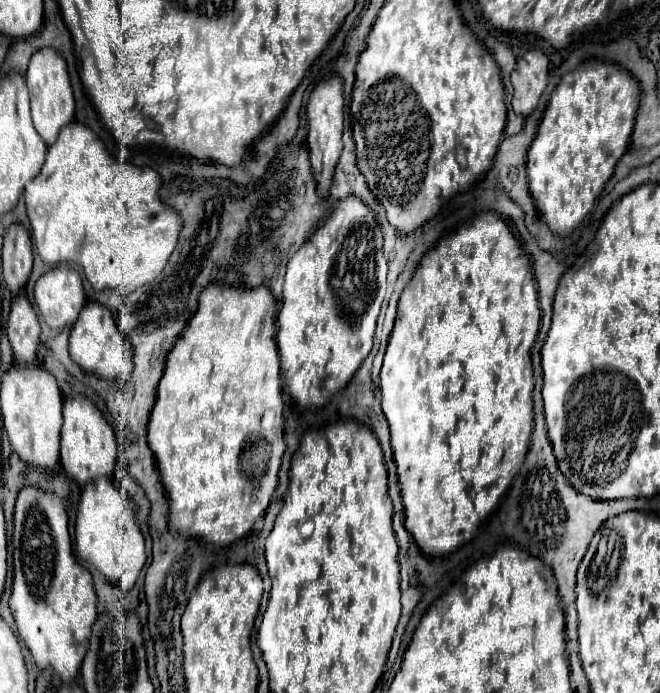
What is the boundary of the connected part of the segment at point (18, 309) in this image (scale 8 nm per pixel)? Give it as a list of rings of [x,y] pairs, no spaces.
[[[26,290],[22,296],[12,302],[12,310],[8,316],[8,338],[14,350],[14,358],[20,364],[30,364],[36,360],[38,352],[38,336],[40,336],[40,322],[34,306],[30,304]]]

